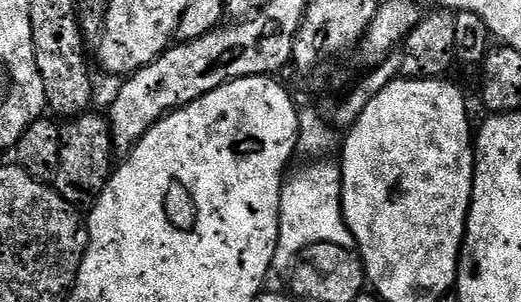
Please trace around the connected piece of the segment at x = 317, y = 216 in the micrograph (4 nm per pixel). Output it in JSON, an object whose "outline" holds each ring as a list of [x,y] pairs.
{"outline":[[[302,165],[281,180],[279,229],[273,266],[287,270],[296,254],[310,244],[328,243],[353,248],[355,243],[341,213],[341,173],[335,166]]]}

